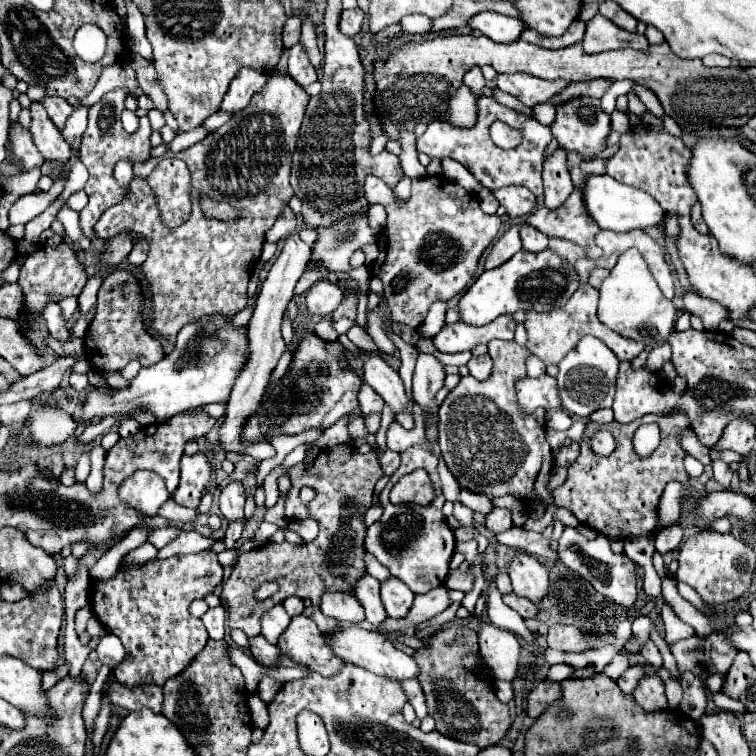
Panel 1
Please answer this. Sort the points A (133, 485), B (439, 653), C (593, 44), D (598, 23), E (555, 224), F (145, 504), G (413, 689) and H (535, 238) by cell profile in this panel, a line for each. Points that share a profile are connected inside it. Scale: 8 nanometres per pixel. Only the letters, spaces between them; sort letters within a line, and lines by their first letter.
A F
B
C D
E
G
H

